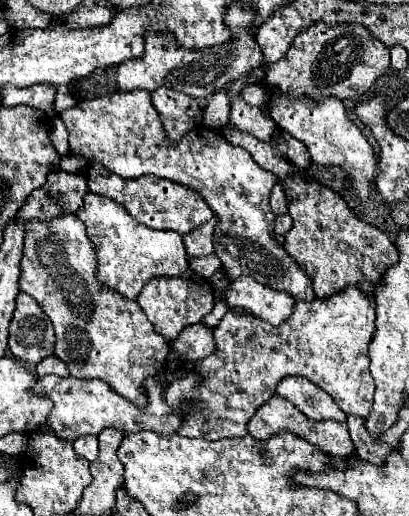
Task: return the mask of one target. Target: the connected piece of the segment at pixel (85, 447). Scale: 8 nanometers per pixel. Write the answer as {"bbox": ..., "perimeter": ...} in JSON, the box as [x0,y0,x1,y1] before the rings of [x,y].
{"bbox":[74,436,98,462],"perimeter":[[[80,436],[74,442],[74,448],[76,448],[76,454],[84,456],[88,462],[94,462],[98,456],[98,438],[96,436]]]}

